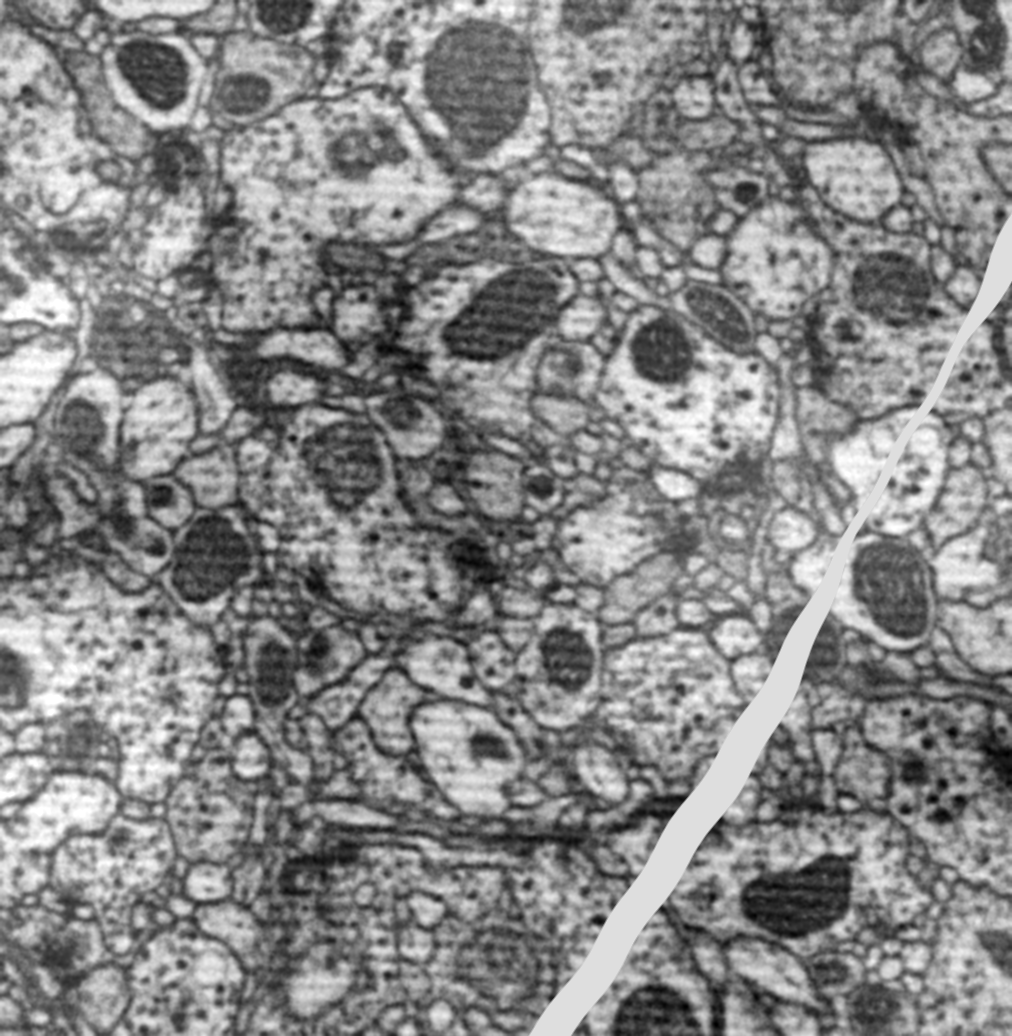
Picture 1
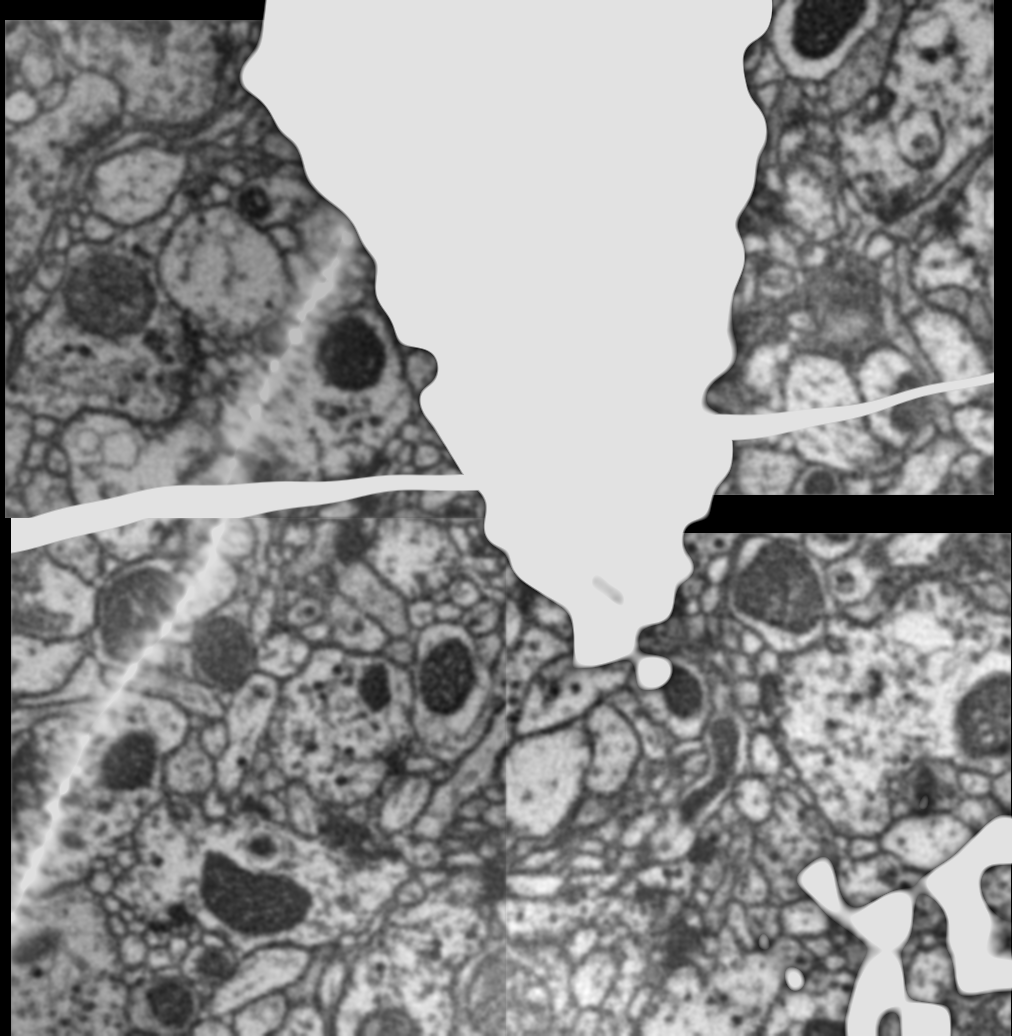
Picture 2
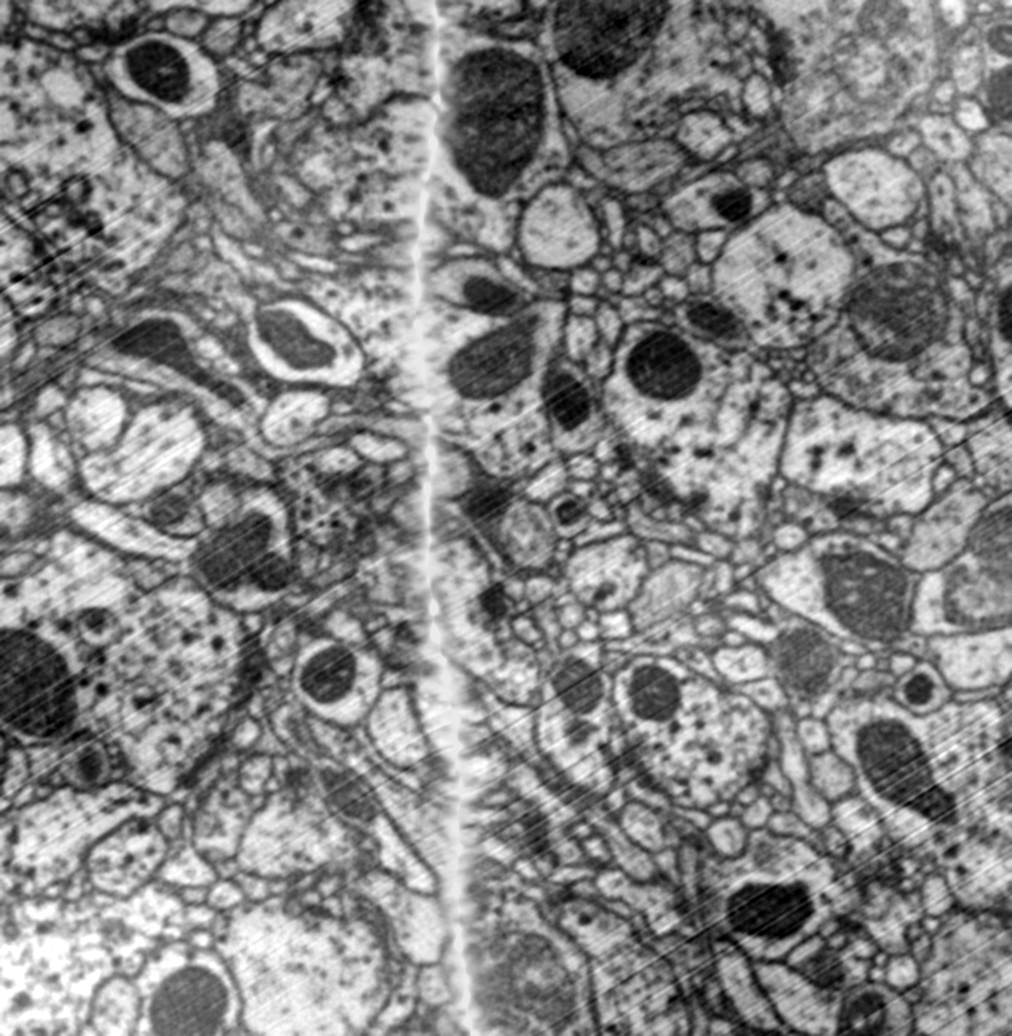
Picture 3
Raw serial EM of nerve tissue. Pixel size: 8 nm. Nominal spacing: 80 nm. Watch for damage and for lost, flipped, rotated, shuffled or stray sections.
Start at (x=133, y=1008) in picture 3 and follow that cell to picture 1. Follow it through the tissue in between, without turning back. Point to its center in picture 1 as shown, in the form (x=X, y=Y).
(x=103, y=994)

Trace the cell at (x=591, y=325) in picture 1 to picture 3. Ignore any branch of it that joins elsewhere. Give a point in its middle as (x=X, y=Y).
(x=580, y=335)

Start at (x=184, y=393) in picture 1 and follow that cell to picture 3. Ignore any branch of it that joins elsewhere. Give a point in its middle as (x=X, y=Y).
(x=162, y=443)

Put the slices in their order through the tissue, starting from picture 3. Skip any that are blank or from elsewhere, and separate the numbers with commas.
3, 2, 1

